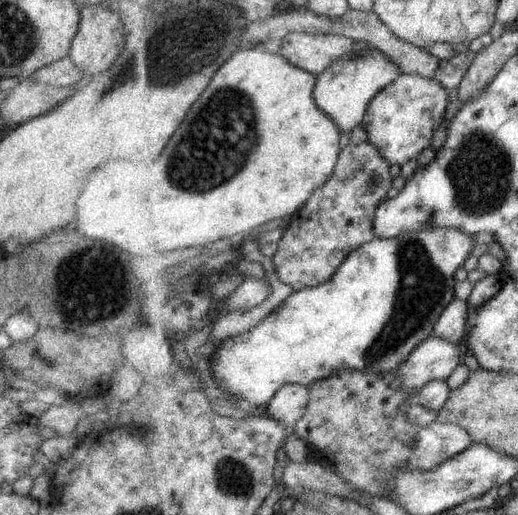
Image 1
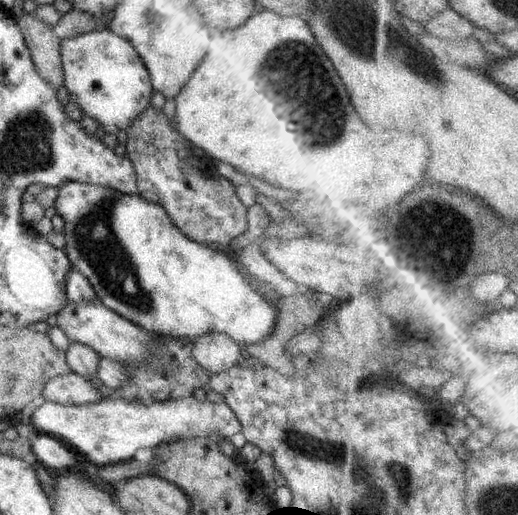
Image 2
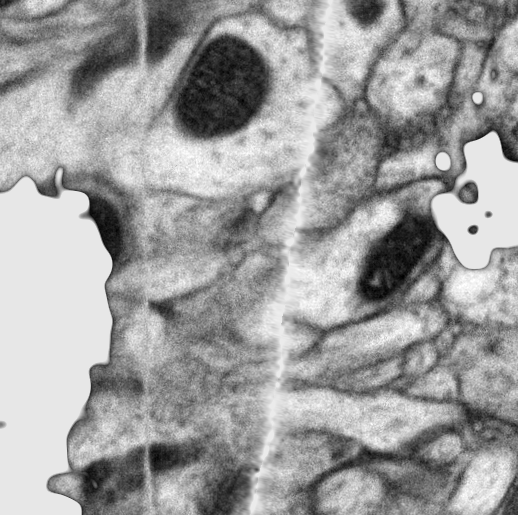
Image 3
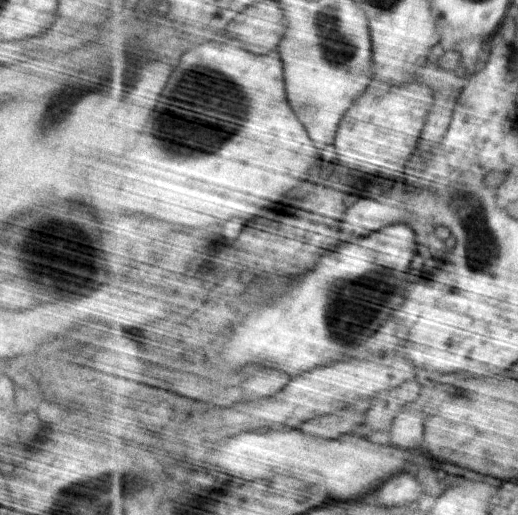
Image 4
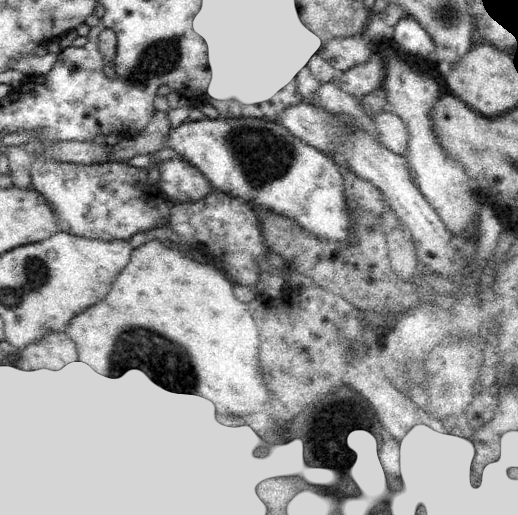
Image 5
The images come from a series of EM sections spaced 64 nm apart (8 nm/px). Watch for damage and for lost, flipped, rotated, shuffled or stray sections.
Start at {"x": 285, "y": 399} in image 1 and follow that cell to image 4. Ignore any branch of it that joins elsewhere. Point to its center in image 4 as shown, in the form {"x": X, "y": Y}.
{"x": 265, "y": 382}

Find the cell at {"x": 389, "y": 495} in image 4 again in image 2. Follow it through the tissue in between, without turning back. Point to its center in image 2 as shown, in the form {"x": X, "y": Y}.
{"x": 52, "y": 455}

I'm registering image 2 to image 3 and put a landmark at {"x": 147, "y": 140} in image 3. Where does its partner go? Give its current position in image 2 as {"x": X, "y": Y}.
{"x": 371, "y": 147}

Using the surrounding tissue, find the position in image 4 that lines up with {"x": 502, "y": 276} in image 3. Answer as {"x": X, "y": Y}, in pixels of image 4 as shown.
{"x": 469, "y": 324}

